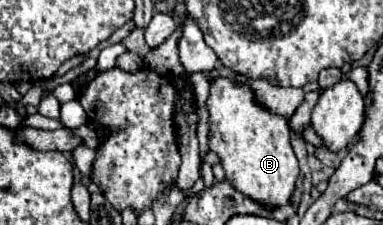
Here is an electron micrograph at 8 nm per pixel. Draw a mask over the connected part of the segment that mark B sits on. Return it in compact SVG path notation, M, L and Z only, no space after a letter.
M227 77L209 79L207 111L209 149L219 155L227 181L247 197L265 203L267 207L287 203L293 195L299 175L287 119L271 113L265 105L259 105L253 89L247 83Z

